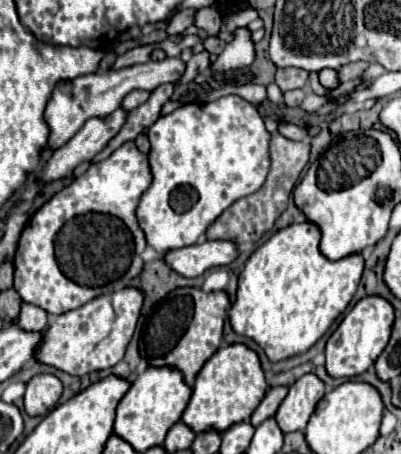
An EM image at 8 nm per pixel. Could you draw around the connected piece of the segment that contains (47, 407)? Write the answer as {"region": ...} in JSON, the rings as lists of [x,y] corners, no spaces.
{"region":[[[35,375],[25,391],[27,415],[47,415],[57,405],[61,393],[61,381],[55,375]]]}

